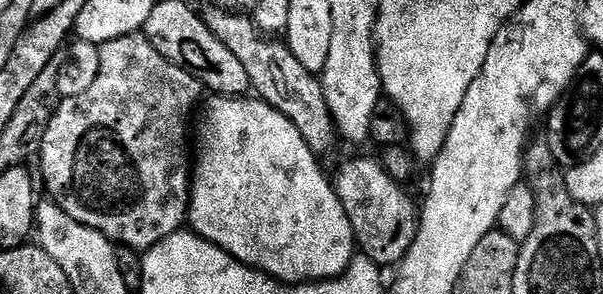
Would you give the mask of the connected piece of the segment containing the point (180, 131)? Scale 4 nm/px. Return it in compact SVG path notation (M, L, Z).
M144 34L128 35L119 37L115 41L107 41L100 44L99 53L99 74L95 76L95 81L86 91L79 93L79 97L67 97L57 104L57 111L51 117L51 125L47 125L47 133L43 133L43 141L39 152L41 159L41 179L45 182L45 187L49 190L48 198L57 203L67 217L71 217L79 225L87 225L103 237L107 237L114 245L130 247L138 253L144 253L150 247L154 247L163 237L171 237L176 231L182 230L186 226L189 214L189 193L191 190L191 147L189 151L189 118L198 110L202 102L203 88L201 83L191 73L171 65L145 40Z

